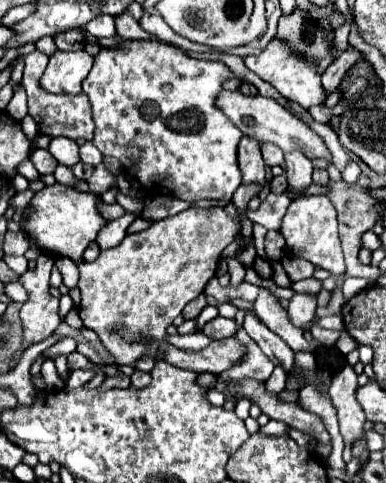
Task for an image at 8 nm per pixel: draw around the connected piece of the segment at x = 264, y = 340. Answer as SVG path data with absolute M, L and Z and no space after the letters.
M245 310L243 327L251 335L251 339L255 339L255 343L261 347L261 351L269 359L273 359L275 365L283 365L287 369L287 373L293 369L293 351L291 351L291 347L279 335L275 335L271 329L267 329L255 313Z

